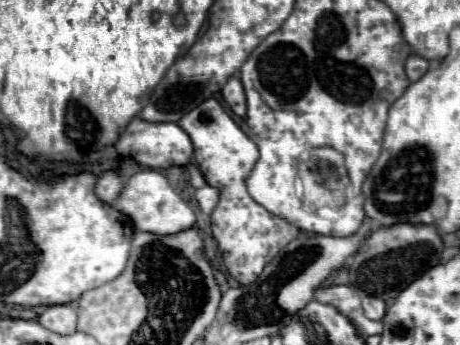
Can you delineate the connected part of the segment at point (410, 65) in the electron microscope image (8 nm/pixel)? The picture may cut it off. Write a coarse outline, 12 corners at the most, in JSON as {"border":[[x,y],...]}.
{"border":[[412,53],[406,61],[406,77],[414,83],[430,63]]}

